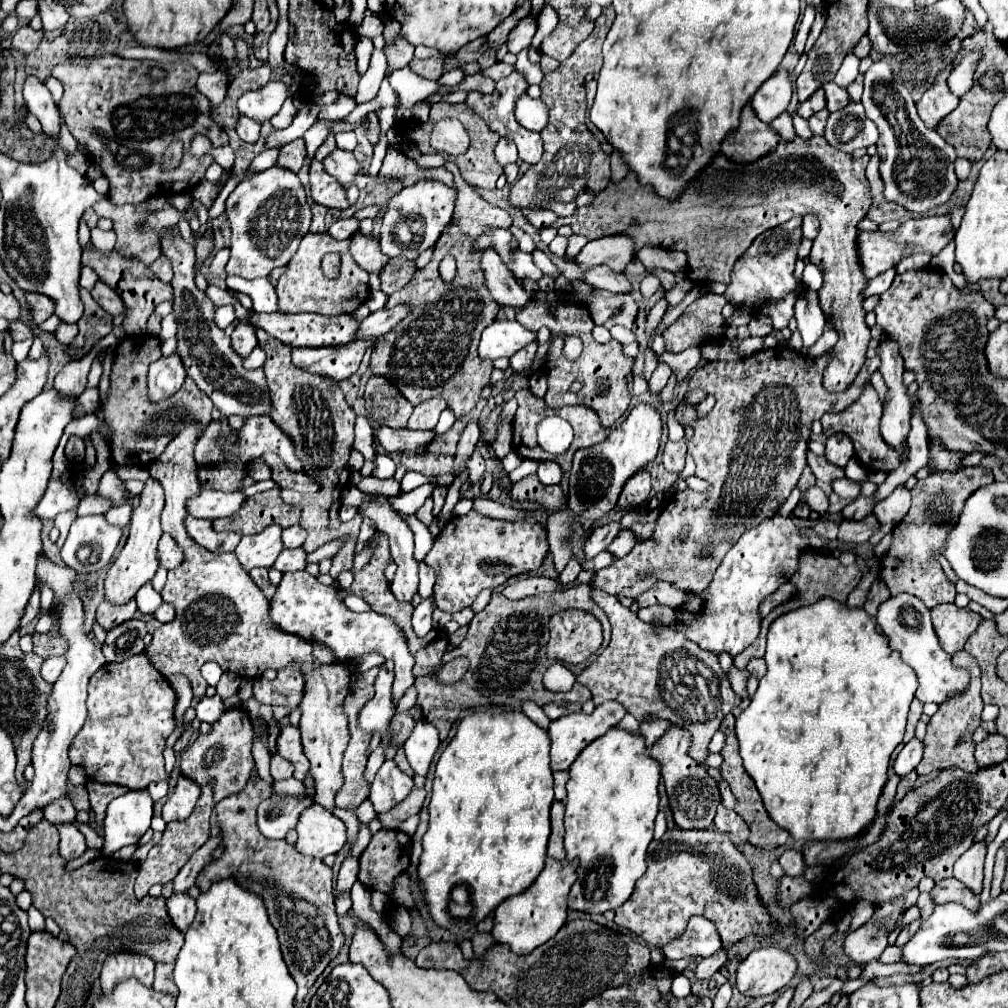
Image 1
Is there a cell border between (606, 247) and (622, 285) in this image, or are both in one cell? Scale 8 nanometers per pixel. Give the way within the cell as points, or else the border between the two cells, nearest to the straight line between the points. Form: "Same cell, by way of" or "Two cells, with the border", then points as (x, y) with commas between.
Two cells, with the border (584, 269), (591, 269), (591, 266), (596, 265), (607, 265), (609, 268), (611, 268), (611, 270), (623, 273)

